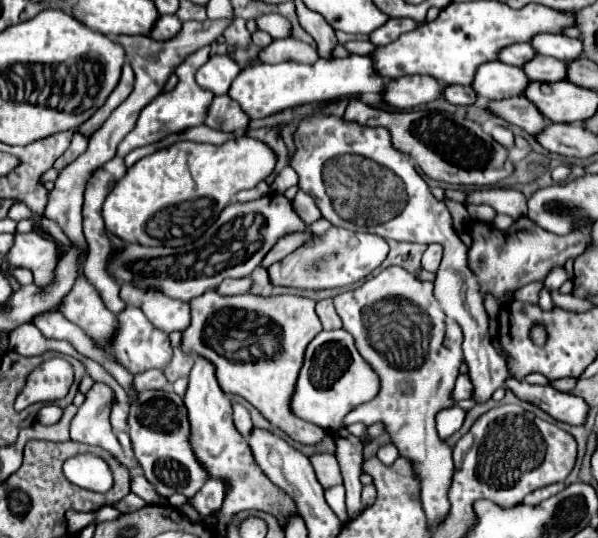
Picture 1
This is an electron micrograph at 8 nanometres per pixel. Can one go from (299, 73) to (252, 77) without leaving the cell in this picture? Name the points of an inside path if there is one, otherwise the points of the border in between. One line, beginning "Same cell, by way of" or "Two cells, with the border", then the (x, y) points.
Same cell, by way of (275, 78)

